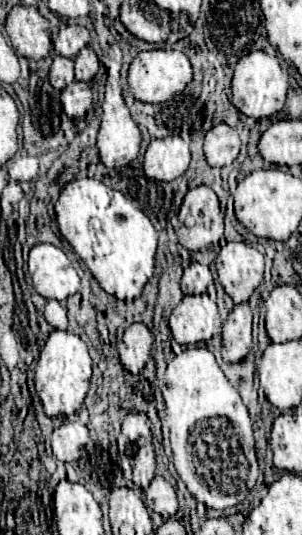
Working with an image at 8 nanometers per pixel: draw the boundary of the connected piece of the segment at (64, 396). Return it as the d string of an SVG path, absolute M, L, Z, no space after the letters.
M62 330L50 332L44 348L40 351L40 360L36 364L36 376L34 376L36 392L44 404L46 416L54 418L60 414L70 416L78 412L88 394L90 378L92 378L92 358L82 338L72 332L62 332Z

